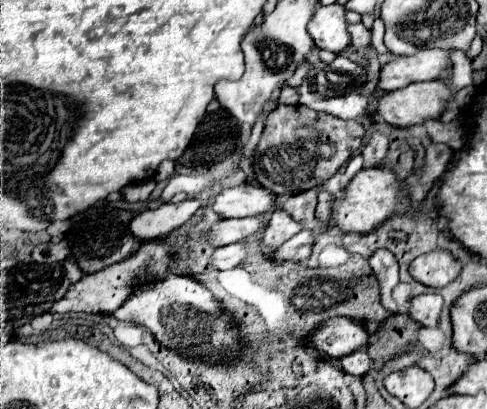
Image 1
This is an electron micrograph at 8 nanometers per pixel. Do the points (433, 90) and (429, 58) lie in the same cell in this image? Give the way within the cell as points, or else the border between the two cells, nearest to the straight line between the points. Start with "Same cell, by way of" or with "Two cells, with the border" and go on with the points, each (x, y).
Two cells, with the border (380, 92), (383, 93), (397, 91), (398, 89), (402, 89), (402, 87), (407, 87), (408, 85), (410, 85), (410, 83), (439, 80)

